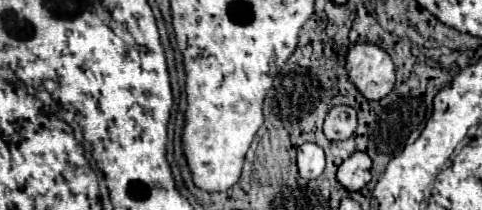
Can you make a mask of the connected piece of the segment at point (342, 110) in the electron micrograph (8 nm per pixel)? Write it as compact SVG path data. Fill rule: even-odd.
M336 105L324 119L324 135L330 141L344 141L356 131L356 109L348 105Z

